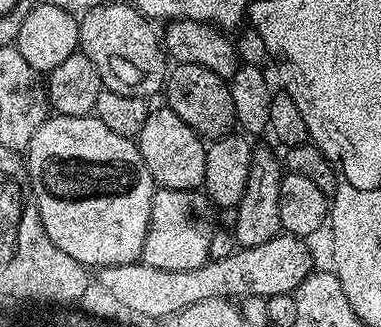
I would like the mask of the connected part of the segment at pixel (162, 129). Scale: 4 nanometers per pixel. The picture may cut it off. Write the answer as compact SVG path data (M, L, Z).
M167 106L154 107L149 113L143 130L135 138L137 149L141 151L143 162L151 174L157 188L167 190L185 190L191 192L200 189L205 183L206 141L198 136L175 110Z

